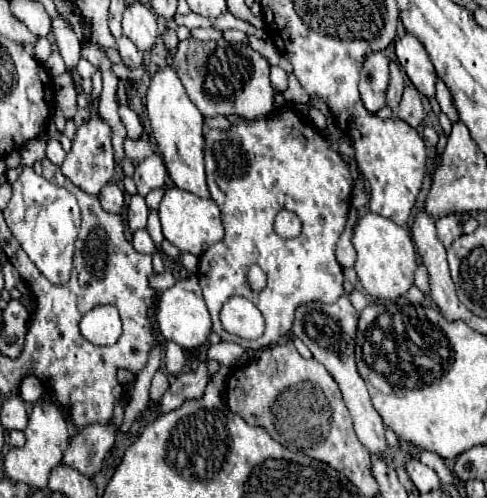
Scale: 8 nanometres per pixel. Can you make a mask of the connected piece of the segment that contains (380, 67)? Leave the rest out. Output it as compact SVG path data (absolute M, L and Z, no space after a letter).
M374 51L364 61L360 71L360 97L370 113L376 113L386 105L388 89L388 59L382 51Z

